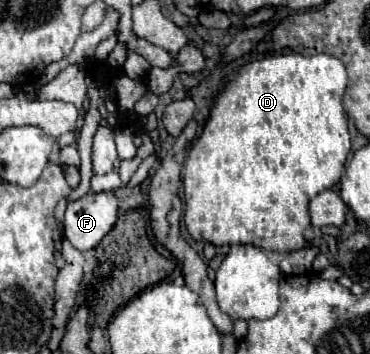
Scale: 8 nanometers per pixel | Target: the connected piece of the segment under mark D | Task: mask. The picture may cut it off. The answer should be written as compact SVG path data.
M283 53L283 55L267 55L259 61L247 63L245 67L237 69L225 83L225 87L215 93L215 105L211 109L211 115L203 127L201 137L194 141L183 165L183 193L185 193L185 227L189 235L195 241L207 241L213 243L215 247L225 247L225 245L235 245L235 243L251 243L257 247L263 247L265 251L275 251L275 253L289 253L289 251L299 251L305 247L305 229L311 225L309 219L309 201L325 189L331 189L343 175L345 161L349 155L352 144L351 136L347 131L347 119L345 111L341 105L341 97L347 87L347 69L345 65L335 59L333 55L321 53L313 57L305 57L299 53Z

